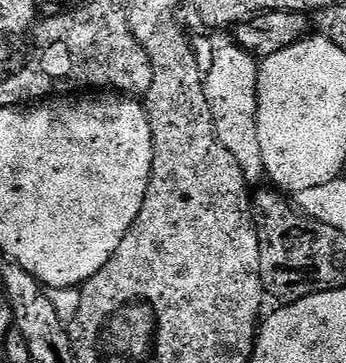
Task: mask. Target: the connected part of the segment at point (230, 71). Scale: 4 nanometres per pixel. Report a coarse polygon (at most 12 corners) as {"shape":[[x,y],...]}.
{"shape":[[220,42],[204,74],[216,139],[249,183],[265,177],[258,62]]}

